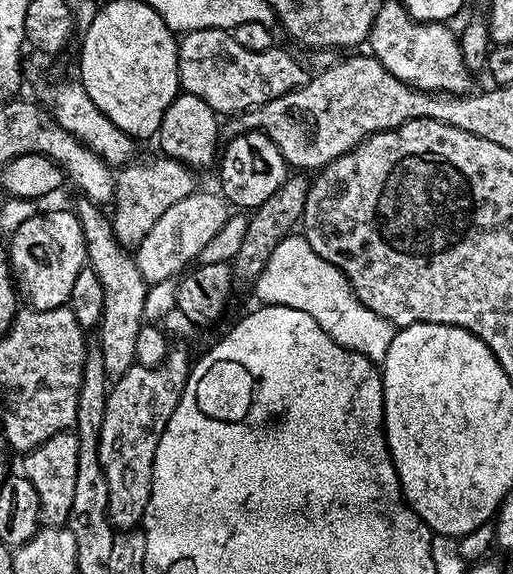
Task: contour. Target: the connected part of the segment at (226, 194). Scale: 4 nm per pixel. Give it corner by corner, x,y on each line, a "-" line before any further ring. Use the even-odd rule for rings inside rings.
241,131
238,137
224,142
219,153
221,165
221,189
219,193
230,206
246,211
257,210
267,202
287,178
287,166
279,147
269,136
260,131

